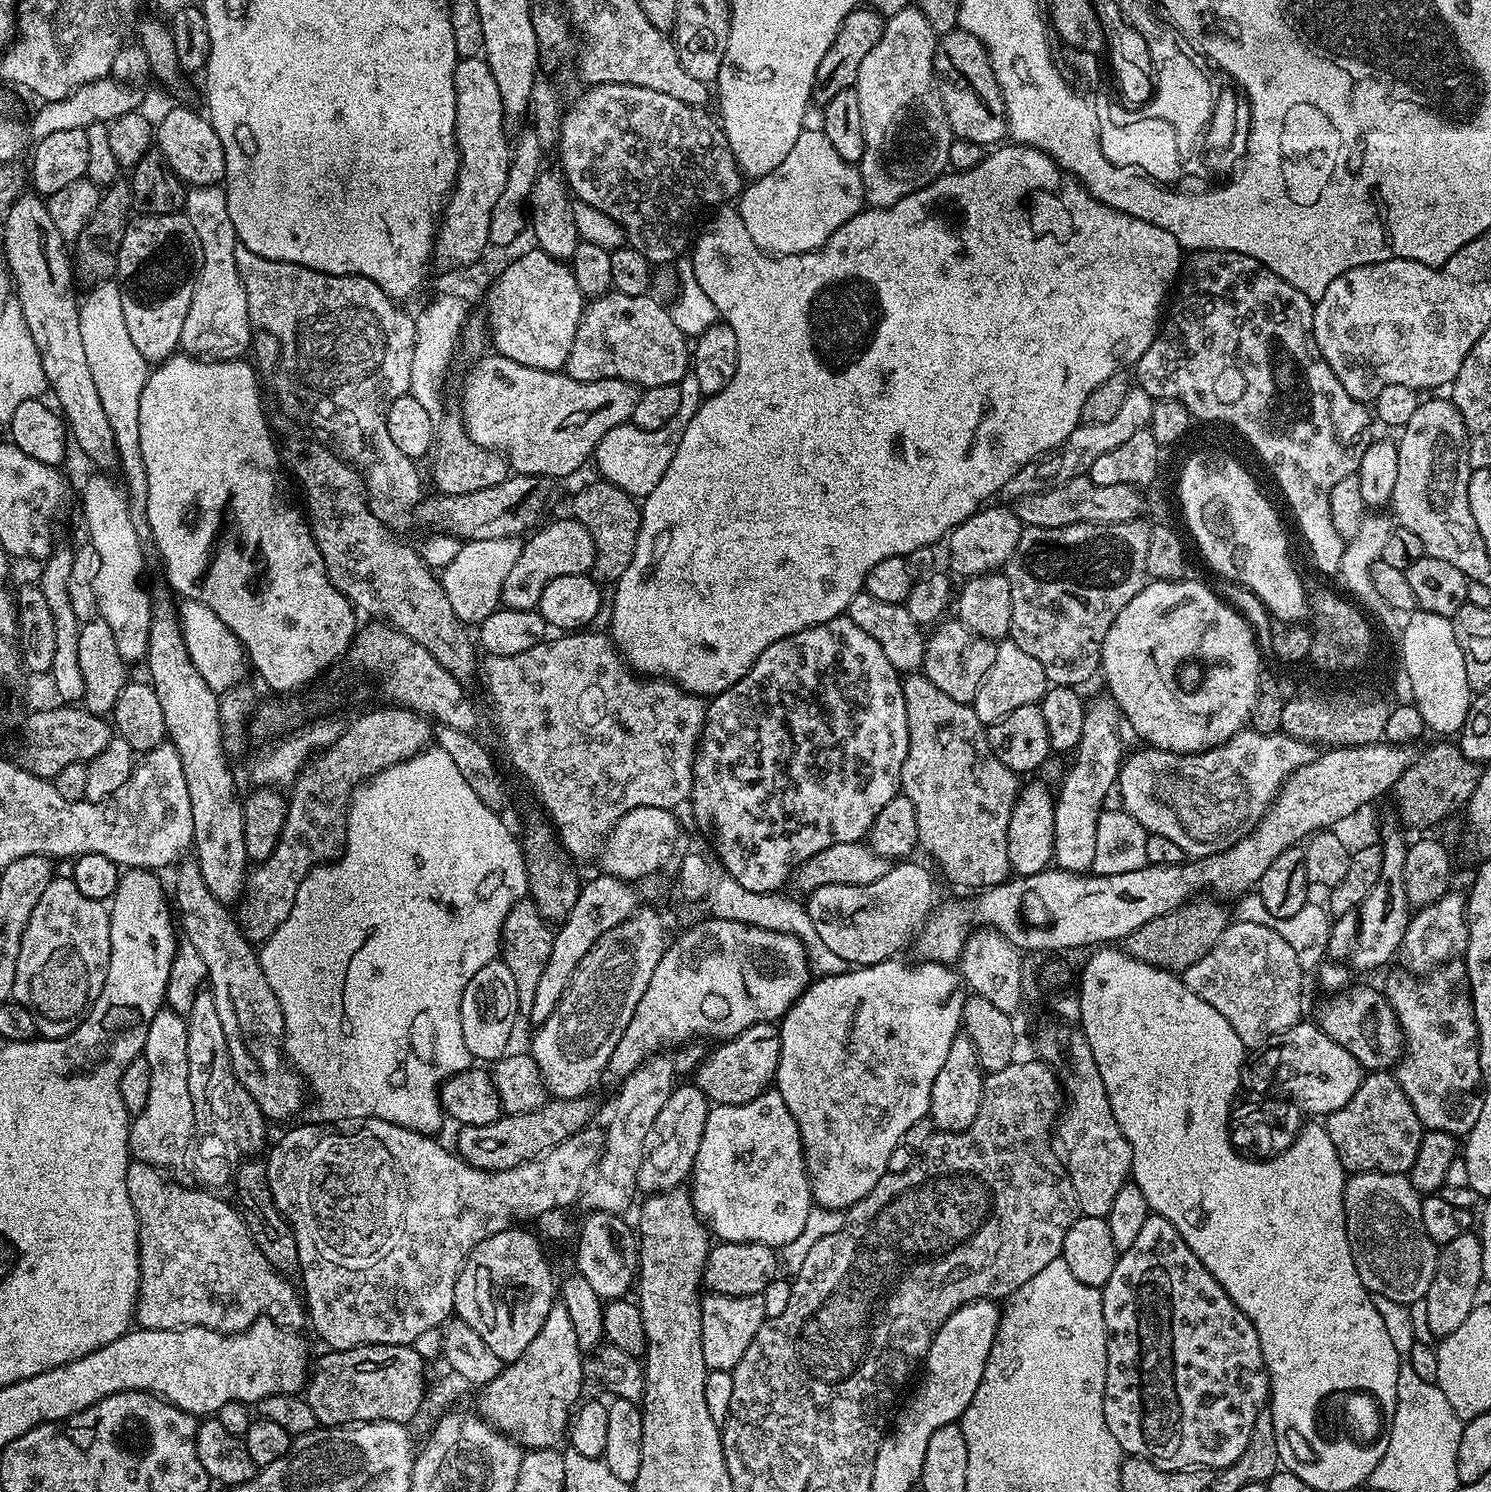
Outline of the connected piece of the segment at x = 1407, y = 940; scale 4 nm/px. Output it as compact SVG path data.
M1449 890L1430 906L1419 909L1409 919L1408 929L1400 943L1398 960L1412 974L1427 974L1449 960L1459 957L1468 945L1468 921L1466 919L1466 896L1463 891Z

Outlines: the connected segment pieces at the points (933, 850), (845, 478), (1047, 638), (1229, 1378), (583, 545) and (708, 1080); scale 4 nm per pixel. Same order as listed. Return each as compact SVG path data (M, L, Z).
M908 674L902 680L904 686L904 697L906 698L906 722L908 723L908 749L906 750L906 762L902 762L902 774L900 775L900 788L903 795L912 799L912 805L916 807L916 821L918 822L918 844L922 849L925 848L930 855L936 859L938 867L944 871L944 876L952 884L961 884L964 888L976 888L972 890L983 890L991 888L994 884L1003 884L1009 879L1010 869L1008 867L1008 855L1006 854L1006 834L1010 826L1012 817L1012 808L1016 804L1018 795L1017 773L999 761L991 749L990 742L987 740L986 726L978 718L978 714L972 709L971 704L954 702L947 694L942 694L934 682L930 682L922 674Z
M1015 142L1009 143L1009 148L1005 146L997 147L989 151L978 166L974 166L965 172L955 170L945 171L936 177L929 184L922 185L918 190L906 194L898 202L894 202L890 208L869 207L862 210L854 218L847 220L835 234L826 241L823 248L815 252L803 252L797 256L777 256L763 252L750 238L750 230L746 230L746 222L743 215L735 207L724 206L711 213L712 221L704 228L704 233L695 237L690 248L692 256L691 275L696 278L696 287L710 302L714 302L717 313L722 317L723 323L734 330L734 338L738 338L738 366L734 378L720 392L704 398L700 404L700 409L690 419L690 424L686 428L686 434L682 437L682 442L678 445L678 450L674 453L674 458L670 461L670 466L666 468L665 474L658 481L658 486L654 486L648 496L643 497L640 510L640 529L638 538L634 546L634 558L630 558L630 566L622 570L622 578L618 578L612 588L613 592L613 614L610 627L610 639L617 648L620 649L621 657L626 661L633 673L643 674L649 678L664 678L671 680L673 684L684 692L692 692L701 698L711 698L717 696L719 692L724 692L734 682L738 682L754 666L756 659L766 650L766 646L774 646L782 638L790 634L798 634L807 628L818 626L822 622L830 622L835 616L845 615L850 606L850 602L862 591L866 582L866 574L882 562L882 558L891 556L911 557L911 552L916 552L919 548L924 548L927 544L936 544L945 539L948 533L956 528L966 518L979 512L981 508L989 503L991 496L995 497L1022 466L1033 463L1040 459L1046 452L1053 451L1063 444L1074 429L1080 427L1080 415L1082 414L1082 402L1094 390L1094 386L1106 382L1115 372L1121 371L1128 364L1135 366L1138 358L1146 354L1150 342L1154 342L1158 329L1162 324L1162 309L1166 304L1166 297L1170 292L1170 285L1177 279L1182 263L1182 249L1180 243L1162 226L1154 226L1150 222L1142 222L1130 214L1122 214L1102 202L1098 202L1090 193L1084 189L1083 184L1064 171L1055 160L1051 160L1044 152L1039 152L1037 148L1021 146Z
M1137 518L1125 524L1071 524L1061 528L1025 527L1018 546L1006 565L1010 582L1009 639L1026 654L1043 664L1051 685L1081 687L1101 667L1105 636L1122 606L1144 589L1149 579L1146 568L1151 527Z
M1149 1214L1142 1225L1142 1231L1134 1241L1134 1246L1130 1246L1130 1250L1117 1255L1114 1274L1110 1274L1110 1278L1102 1289L1102 1314L1108 1335L1104 1413L1106 1414L1106 1426L1110 1434L1114 1434L1114 1438L1119 1442L1121 1453L1149 1460L1163 1472L1183 1468L1219 1470L1238 1462L1238 1454L1242 1454L1242 1450L1246 1450L1246 1442L1250 1442L1250 1430L1254 1430L1254 1422L1258 1422L1258 1414L1265 1411L1268 1403L1268 1371L1264 1368L1262 1346L1258 1342L1258 1330L1254 1330L1250 1318L1246 1318L1246 1314L1242 1314L1242 1310L1234 1306L1230 1294L1222 1290L1222 1286L1212 1277L1210 1270L1206 1270L1206 1266L1198 1262L1194 1250L1186 1246L1182 1234L1174 1230L1169 1220Z
M574 518L567 519L552 521L549 519L524 540L524 548L518 554L518 562L514 562L502 586L500 603L503 607L533 610L539 605L542 590L546 590L546 586L554 582L554 578L591 573L596 551L594 540L590 538L590 530L586 530L586 526L582 526Z
M772 1022L755 1024L731 1040L717 1043L696 1069L694 1083L713 1105L745 1104L769 1091L776 1079L779 1053L780 1033L777 1025Z

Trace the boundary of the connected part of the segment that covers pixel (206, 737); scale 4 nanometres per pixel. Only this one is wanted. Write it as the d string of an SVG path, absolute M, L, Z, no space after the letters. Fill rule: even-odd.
M160 606L153 607L150 622L150 638L148 639L148 676L154 694L158 694L158 703L162 705L162 714L166 718L167 739L178 750L182 758L182 772L186 774L186 790L190 794L190 806L194 814L194 859L202 870L202 878L206 878L206 886L210 886L210 894L218 898L226 906L237 903L244 895L246 873L250 861L246 854L244 841L244 802L242 792L236 789L236 780L228 769L226 749L223 744L224 728L220 724L220 696L206 686L206 680L198 674L194 662L190 658L190 650L186 650L186 642L182 638L182 627Z

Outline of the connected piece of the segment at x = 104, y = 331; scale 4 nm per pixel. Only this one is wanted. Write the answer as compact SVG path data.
M109 278L96 288L88 297L83 297L80 304L80 325L82 326L82 347L86 350L86 363L90 366L90 375L94 377L94 386L98 386L98 398L102 398L102 410L106 410L106 418L110 418L110 430L114 430L116 454L119 471L124 471L123 483L126 485L130 523L134 525L141 544L153 543L152 531L148 525L148 483L146 482L146 466L142 462L142 446L138 442L138 406L142 398L144 384L148 380L150 365L138 354L134 342L130 342L130 333L126 331L126 318L122 318L122 288L115 279Z

